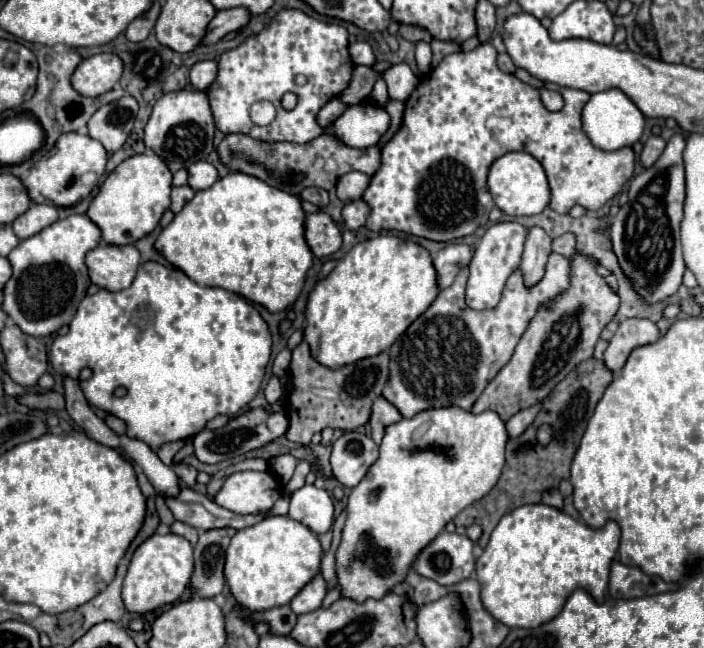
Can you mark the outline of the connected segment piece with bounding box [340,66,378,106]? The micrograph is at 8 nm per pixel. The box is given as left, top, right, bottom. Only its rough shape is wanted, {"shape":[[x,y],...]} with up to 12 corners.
{"shape":[[356,66],[350,86],[340,94],[344,104],[368,100],[378,74]]}

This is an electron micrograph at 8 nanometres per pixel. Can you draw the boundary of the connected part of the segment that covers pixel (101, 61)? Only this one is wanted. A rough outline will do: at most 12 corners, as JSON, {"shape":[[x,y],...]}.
{"shape":[[116,54],[82,60],[72,86],[96,98],[114,88],[124,64]]}

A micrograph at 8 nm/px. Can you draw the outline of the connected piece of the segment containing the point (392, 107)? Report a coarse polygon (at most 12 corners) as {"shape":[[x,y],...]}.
{"shape":[[388,100],[384,110],[390,114],[392,124],[382,136],[378,146],[394,136],[400,128],[404,116],[404,104],[396,100]]}

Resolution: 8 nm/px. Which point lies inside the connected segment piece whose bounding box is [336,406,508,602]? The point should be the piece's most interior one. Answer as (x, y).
(431, 466)

